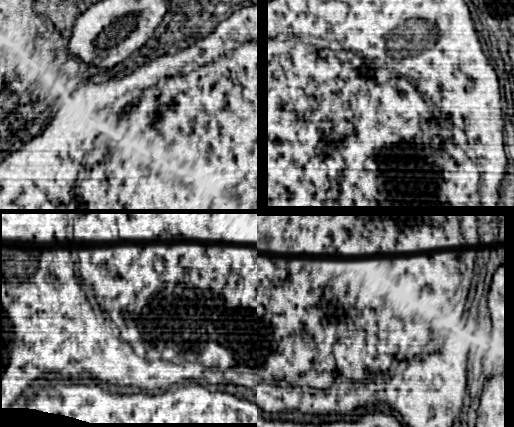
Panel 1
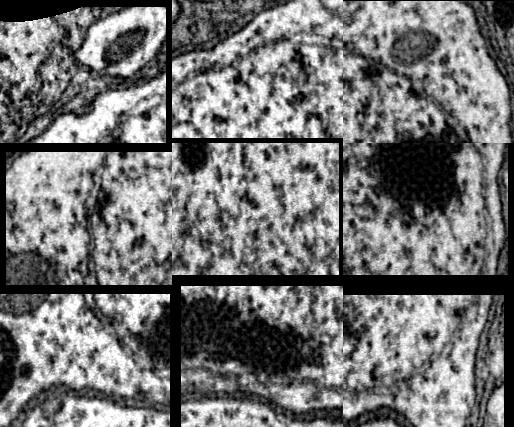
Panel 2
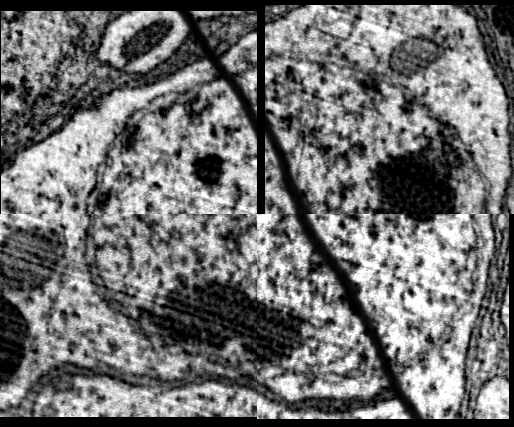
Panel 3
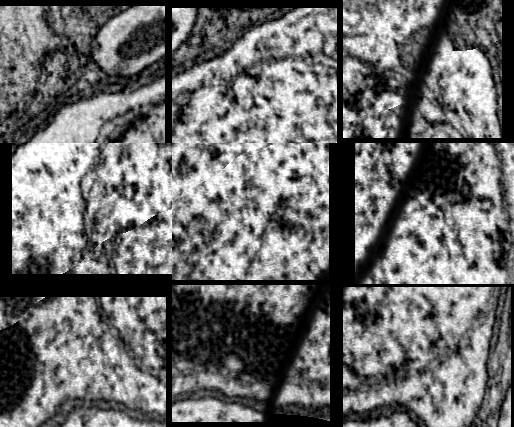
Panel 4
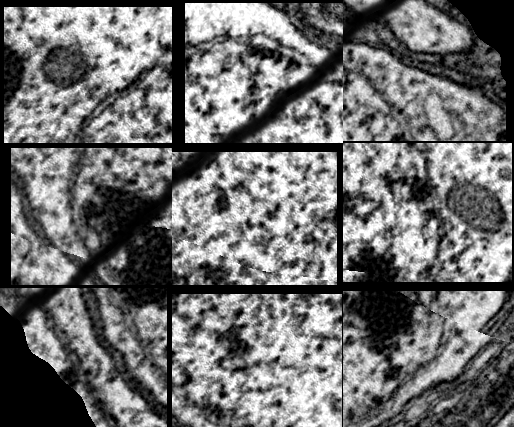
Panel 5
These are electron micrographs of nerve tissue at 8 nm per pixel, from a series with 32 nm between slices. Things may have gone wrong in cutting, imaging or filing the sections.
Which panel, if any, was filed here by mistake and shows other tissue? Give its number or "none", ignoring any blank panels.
none

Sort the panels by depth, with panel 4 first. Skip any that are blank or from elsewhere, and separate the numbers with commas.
4, 5, 1, 3, 2

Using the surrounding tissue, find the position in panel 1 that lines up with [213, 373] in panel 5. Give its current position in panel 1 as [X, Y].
[353, 350]

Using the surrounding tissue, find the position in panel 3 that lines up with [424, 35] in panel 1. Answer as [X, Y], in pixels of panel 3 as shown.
[433, 50]

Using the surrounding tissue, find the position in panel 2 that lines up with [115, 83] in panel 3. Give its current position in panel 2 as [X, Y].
[99, 85]

